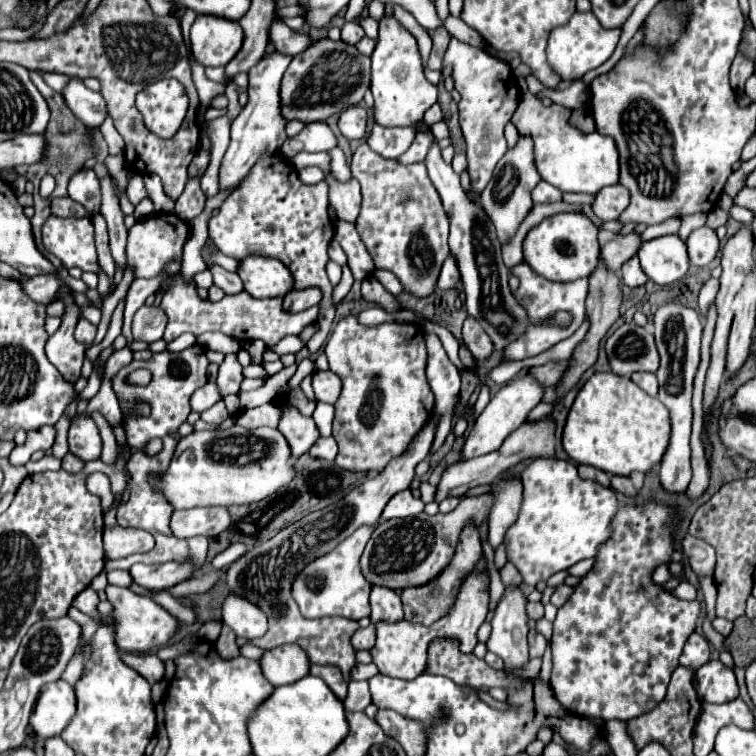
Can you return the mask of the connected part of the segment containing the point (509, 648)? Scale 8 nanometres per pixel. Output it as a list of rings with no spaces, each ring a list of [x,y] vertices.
[[[506,586],[490,620],[492,632],[486,646],[490,652],[498,654],[504,660],[506,670],[518,668],[528,662],[526,604],[528,600],[518,586]]]

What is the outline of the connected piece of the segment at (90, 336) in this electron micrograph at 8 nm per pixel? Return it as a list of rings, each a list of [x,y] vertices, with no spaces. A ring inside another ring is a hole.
[[[80,318],[80,320],[78,320],[78,324],[76,324],[74,338],[76,338],[78,342],[82,342],[82,344],[90,346],[90,344],[92,344],[92,340],[94,340],[94,336],[96,336],[96,326],[94,326],[94,324],[90,324],[86,318]]]

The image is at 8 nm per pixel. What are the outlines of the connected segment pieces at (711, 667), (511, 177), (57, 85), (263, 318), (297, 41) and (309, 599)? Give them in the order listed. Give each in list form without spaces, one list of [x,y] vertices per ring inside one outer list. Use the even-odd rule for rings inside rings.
[[[710,660],[696,670],[694,688],[698,698],[710,704],[722,704],[738,696],[736,676],[720,660]]]
[[[520,138],[514,150],[508,150],[502,160],[494,168],[494,176],[488,184],[488,188],[480,194],[480,206],[490,218],[490,222],[496,226],[496,234],[500,244],[508,244],[510,238],[516,234],[518,226],[522,220],[528,216],[532,210],[532,198],[530,192],[532,188],[540,182],[542,178],[538,176],[538,170],[534,168],[534,156],[532,156],[532,144],[526,138]]]
[[[50,74],[50,76],[42,76],[42,78],[44,78],[44,82],[46,82],[52,90],[56,90],[56,92],[62,92],[62,90],[66,88],[66,84],[70,82],[70,78],[68,78],[68,76],[62,76],[62,74],[58,74],[58,76]]]
[[[182,274],[168,276],[164,280],[164,284],[170,284],[170,288],[166,290],[166,294],[162,298],[162,304],[160,304],[166,312],[166,316],[168,316],[168,326],[166,326],[166,332],[164,332],[166,342],[172,342],[174,338],[178,338],[184,332],[200,336],[204,332],[218,330],[218,332],[224,332],[224,334],[240,338],[240,340],[264,340],[264,344],[268,348],[272,348],[284,336],[290,336],[290,334],[298,336],[308,324],[316,322],[318,312],[320,312],[318,306],[312,306],[308,310],[302,310],[300,314],[292,314],[292,312],[286,312],[282,308],[284,296],[258,300],[258,298],[252,298],[248,292],[226,296],[220,302],[208,302],[208,300],[202,300],[198,296],[194,280],[184,282]]]
[[[274,20],[274,26],[270,28],[270,40],[274,42],[274,48],[282,54],[302,54],[306,48],[310,48],[314,44],[310,34],[302,34],[302,32],[294,32],[290,30],[282,20]]]
[[[360,526],[354,534],[342,540],[332,552],[316,558],[306,564],[292,582],[292,598],[300,606],[300,612],[306,618],[324,618],[324,616],[344,616],[352,620],[360,620],[370,616],[370,588],[372,584],[360,572],[360,556],[370,540],[376,526]]]

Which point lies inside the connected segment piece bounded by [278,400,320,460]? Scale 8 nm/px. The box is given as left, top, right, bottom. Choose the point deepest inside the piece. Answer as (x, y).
(300, 432)

